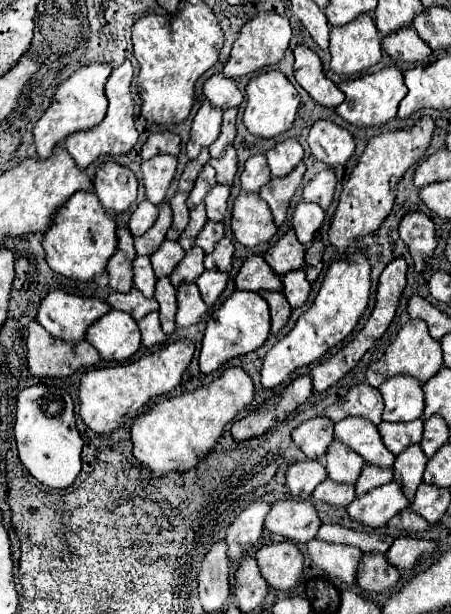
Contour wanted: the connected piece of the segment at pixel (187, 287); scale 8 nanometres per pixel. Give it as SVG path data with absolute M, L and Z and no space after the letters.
M184 283L184 287L178 289L176 325L178 325L178 327L196 325L206 311L208 311L208 307L206 307L206 303L202 301L196 283Z

